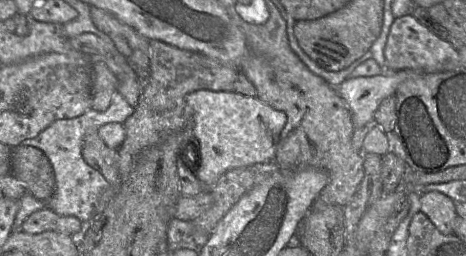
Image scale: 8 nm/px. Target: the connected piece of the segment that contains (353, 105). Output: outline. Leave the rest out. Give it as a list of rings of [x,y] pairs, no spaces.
[[[411,70],[388,71],[371,77],[347,78],[334,87],[347,105],[354,128],[371,126],[383,99],[395,96],[399,84]]]

